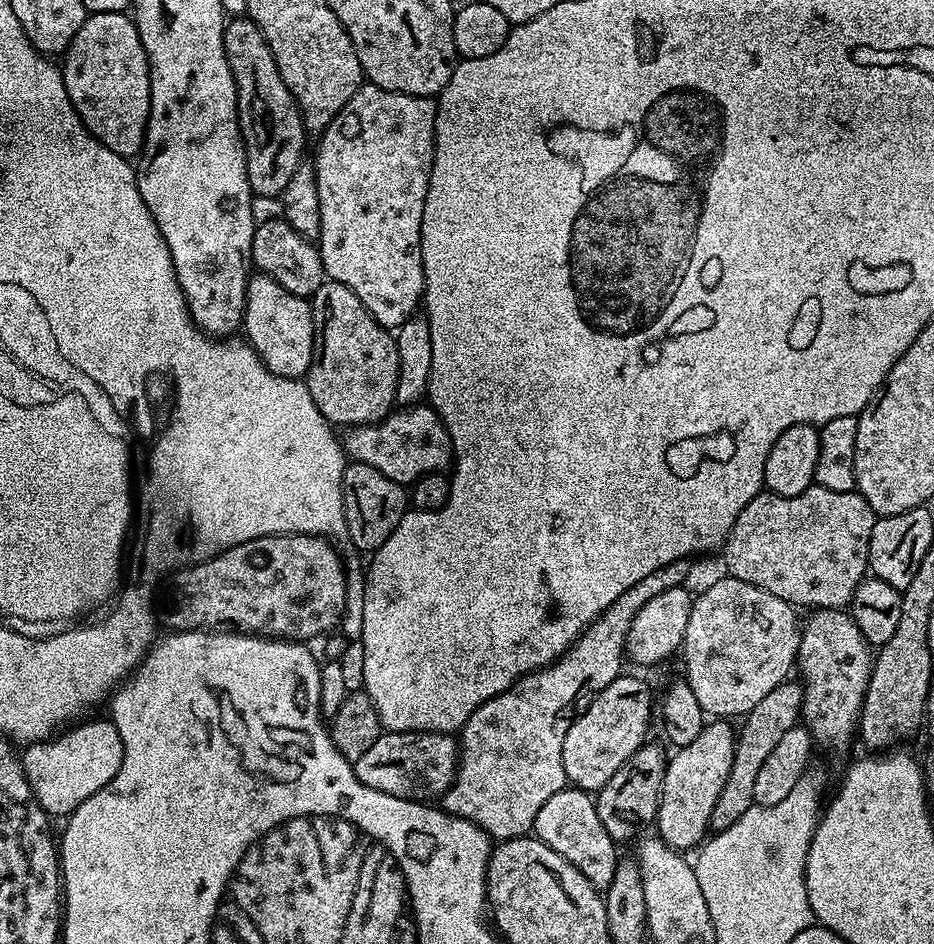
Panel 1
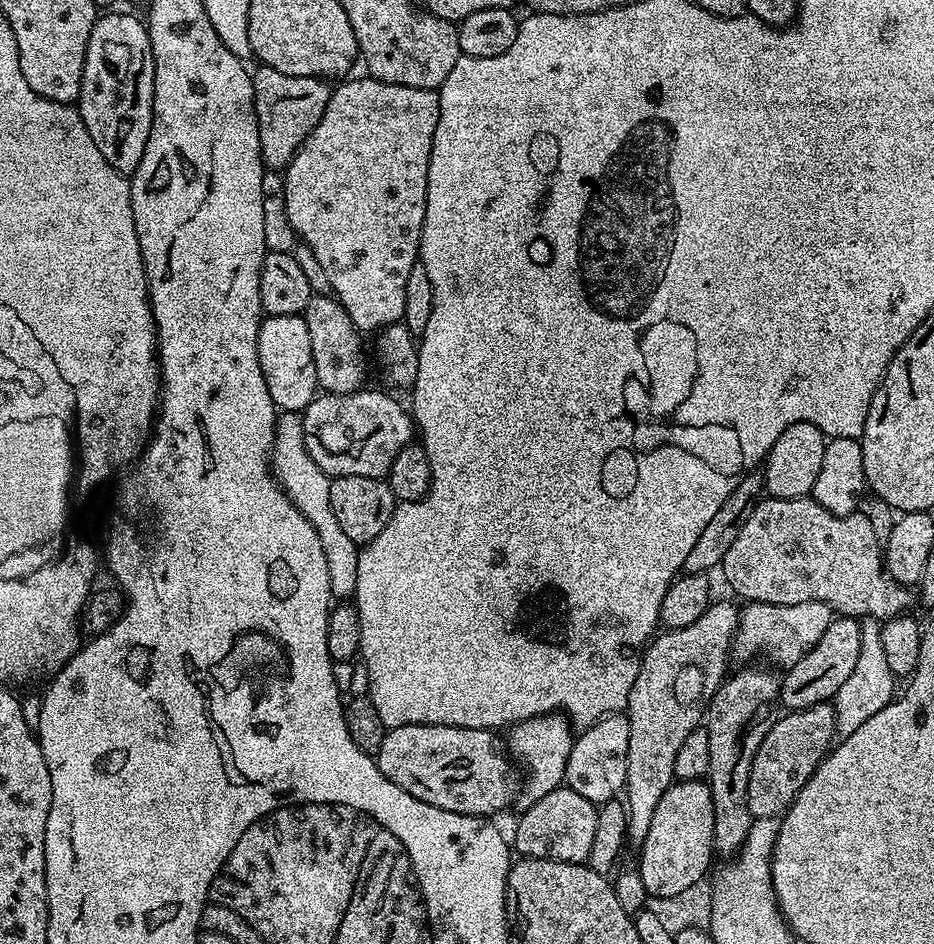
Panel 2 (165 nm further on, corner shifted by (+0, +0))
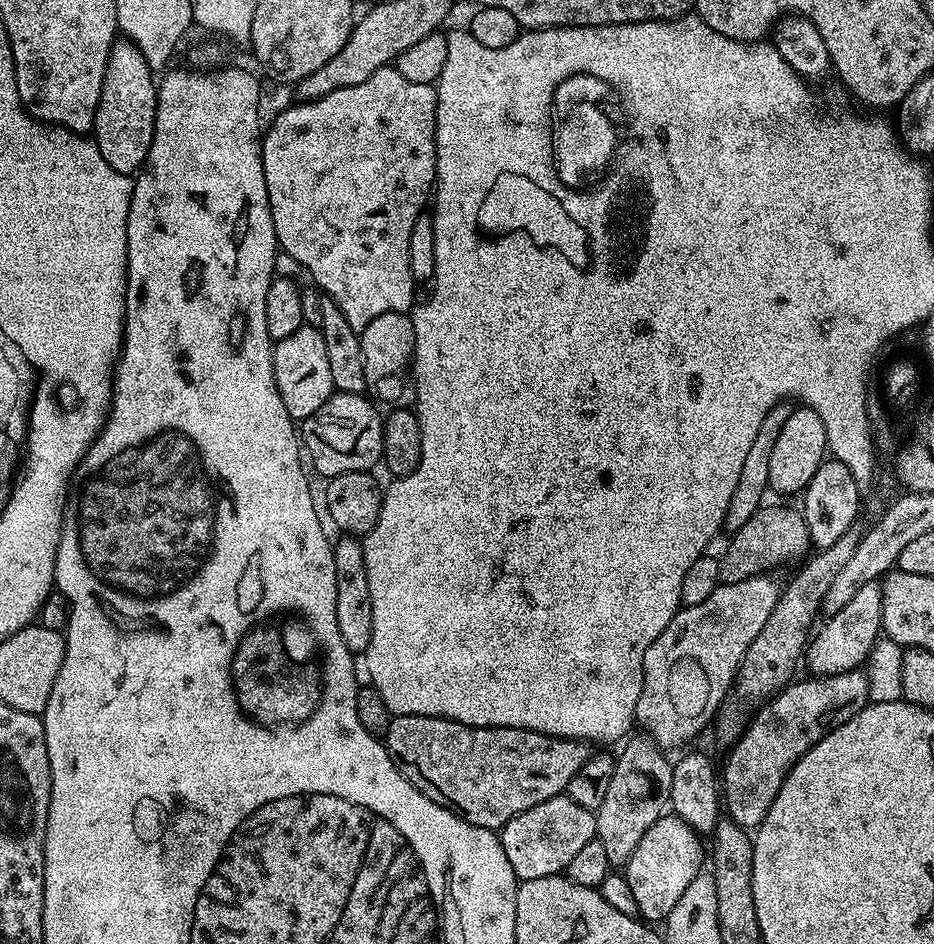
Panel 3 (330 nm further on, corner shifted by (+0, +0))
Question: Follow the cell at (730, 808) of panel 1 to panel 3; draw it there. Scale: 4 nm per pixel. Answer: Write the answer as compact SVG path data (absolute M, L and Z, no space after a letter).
M873 582L858 589L858 594L842 606L842 610L831 613L828 621L811 637L806 649L809 673L812 676L833 676L843 672L855 672L867 661L872 647L881 639L884 623L882 622L882 590L880 584Z

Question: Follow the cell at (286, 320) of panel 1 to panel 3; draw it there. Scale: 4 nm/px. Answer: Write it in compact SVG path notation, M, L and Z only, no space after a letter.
M311 324L302 325L290 338L275 341L272 350L274 366L274 382L278 386L278 394L282 394L282 402L286 405L286 414L294 422L302 422L314 414L332 397L334 378L330 378L330 361L326 358L326 342L322 342L319 327Z

